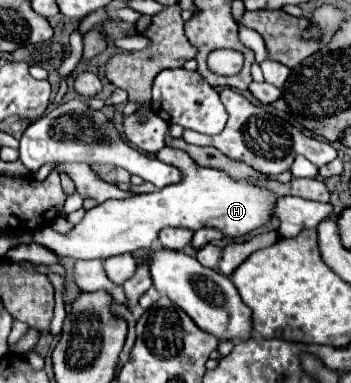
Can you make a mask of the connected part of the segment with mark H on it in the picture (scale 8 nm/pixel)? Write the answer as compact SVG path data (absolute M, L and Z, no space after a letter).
M165 146L157 152L156 157L164 163L179 167L181 173L185 173L185 177L179 183L167 185L167 187L163 187L155 193L135 195L135 197L129 197L129 199L105 201L105 203L89 209L85 213L83 221L77 223L73 227L73 231L69 231L65 235L53 231L51 227L39 227L39 229L33 231L33 243L49 249L57 257L107 259L111 255L123 255L123 253L133 253L137 249L149 249L157 241L157 233L165 227L185 227L185 229L191 229L191 231L197 231L197 229L203 229L203 227L213 227L213 229L219 229L225 237L237 239L237 237L243 237L243 235L267 225L273 219L273 209L275 209L275 203L277 203L277 195L273 191L259 187L259 185L251 183L249 179L233 179L223 171L217 171L217 169L211 169L211 167L201 167L181 149Z

